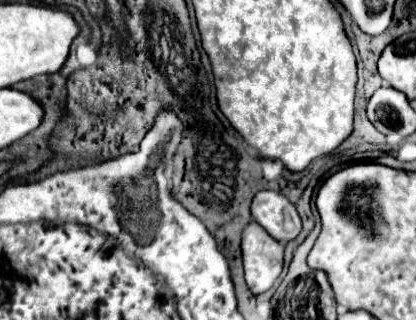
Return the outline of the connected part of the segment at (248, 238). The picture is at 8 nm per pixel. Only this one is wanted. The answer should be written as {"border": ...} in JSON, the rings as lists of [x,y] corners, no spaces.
{"border":[[[256,222],[242,230],[244,278],[252,294],[266,292],[282,272],[284,246],[268,236]]]}

